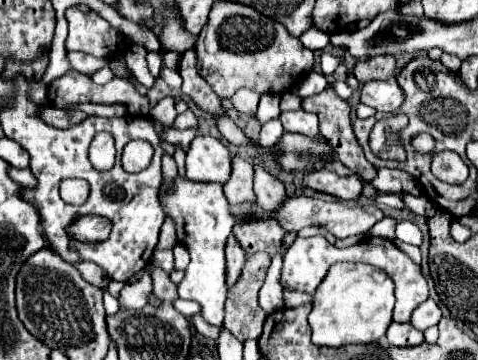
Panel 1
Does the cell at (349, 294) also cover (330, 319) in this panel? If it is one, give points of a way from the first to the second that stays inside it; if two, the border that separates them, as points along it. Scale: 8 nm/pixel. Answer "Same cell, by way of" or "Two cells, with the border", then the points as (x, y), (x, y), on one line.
Same cell, by way of (341, 307)

